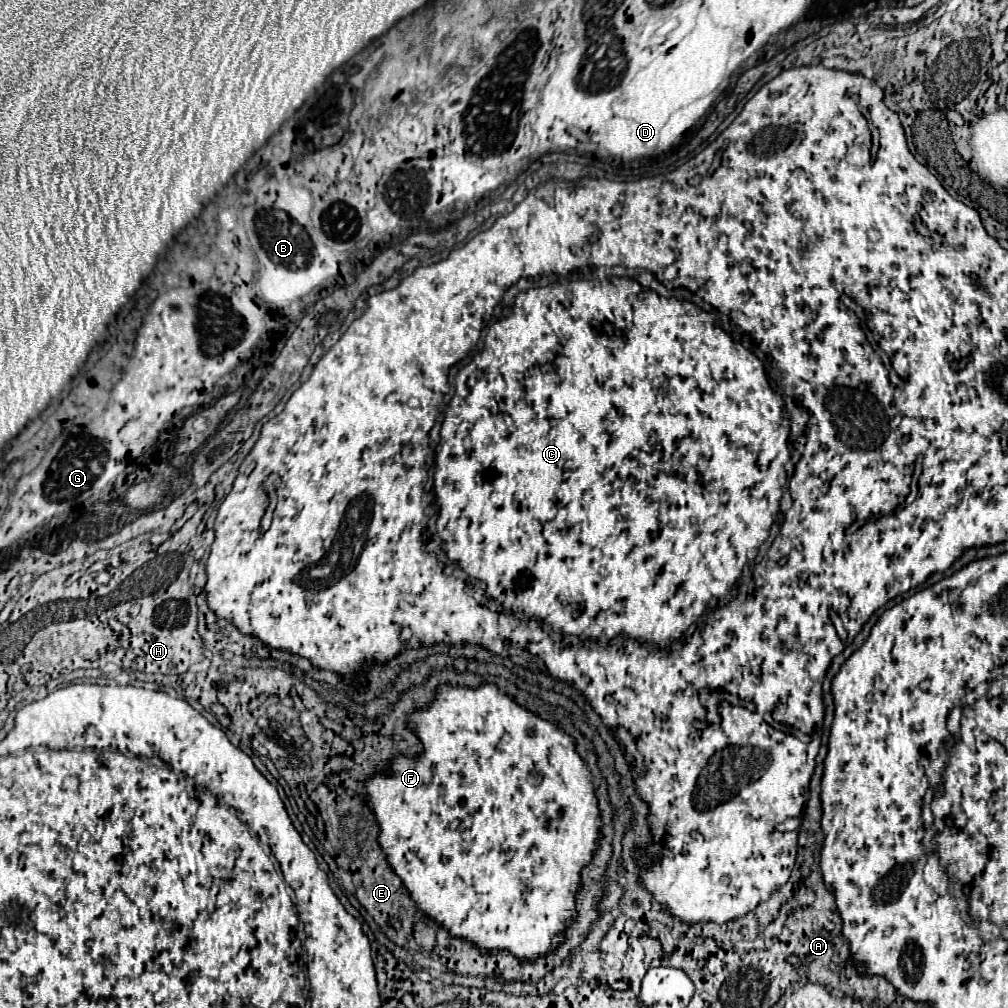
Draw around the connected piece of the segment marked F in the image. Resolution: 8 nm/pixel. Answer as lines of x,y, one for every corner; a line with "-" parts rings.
486,682
486,684
480,684
480,688
440,684
440,686
436,688
436,698
434,698
428,706
418,708
418,710
414,710
414,712
408,714
408,730
420,740
422,752
420,752
418,756
408,756
406,752
396,754
392,760
386,762
384,772
372,774
372,776
368,776
368,778
364,780
364,788
366,788
366,806
372,810
376,822
378,822
378,828
380,828
378,844
380,844
382,852
386,854
386,860
388,860
392,872
402,880
404,888
408,890
408,894
410,894
412,902
416,904
418,912
422,912
426,918
434,920
434,922
440,924
444,930
448,930
452,938
462,938
462,940
474,944
476,948
480,948
480,950
484,950
484,952
494,952
494,950
498,950
498,952
510,952
510,954
512,954
514,958
518,958
520,962
534,962
534,960
540,958
540,956
548,956
548,954
556,952
558,946
566,942
566,934
564,934
564,932
566,932
566,922
568,922
570,918
574,918
574,914
576,914
576,896
580,894
580,890
582,890
582,886
584,886
584,882
582,882
582,872
584,872
584,870
588,868
588,864
592,862
594,852
600,848
598,840
602,838
602,816
600,816
600,806
598,806
598,796
596,796
596,788
598,788
598,786
594,784
594,778
592,778
590,768
586,766
584,758
576,752
576,740
574,740
566,730
562,730
558,724
552,724
552,722
544,720
540,714
536,714
536,712
532,712
532,710
520,706
510,694
506,694
504,690
500,690
498,684
488,684
488,682

